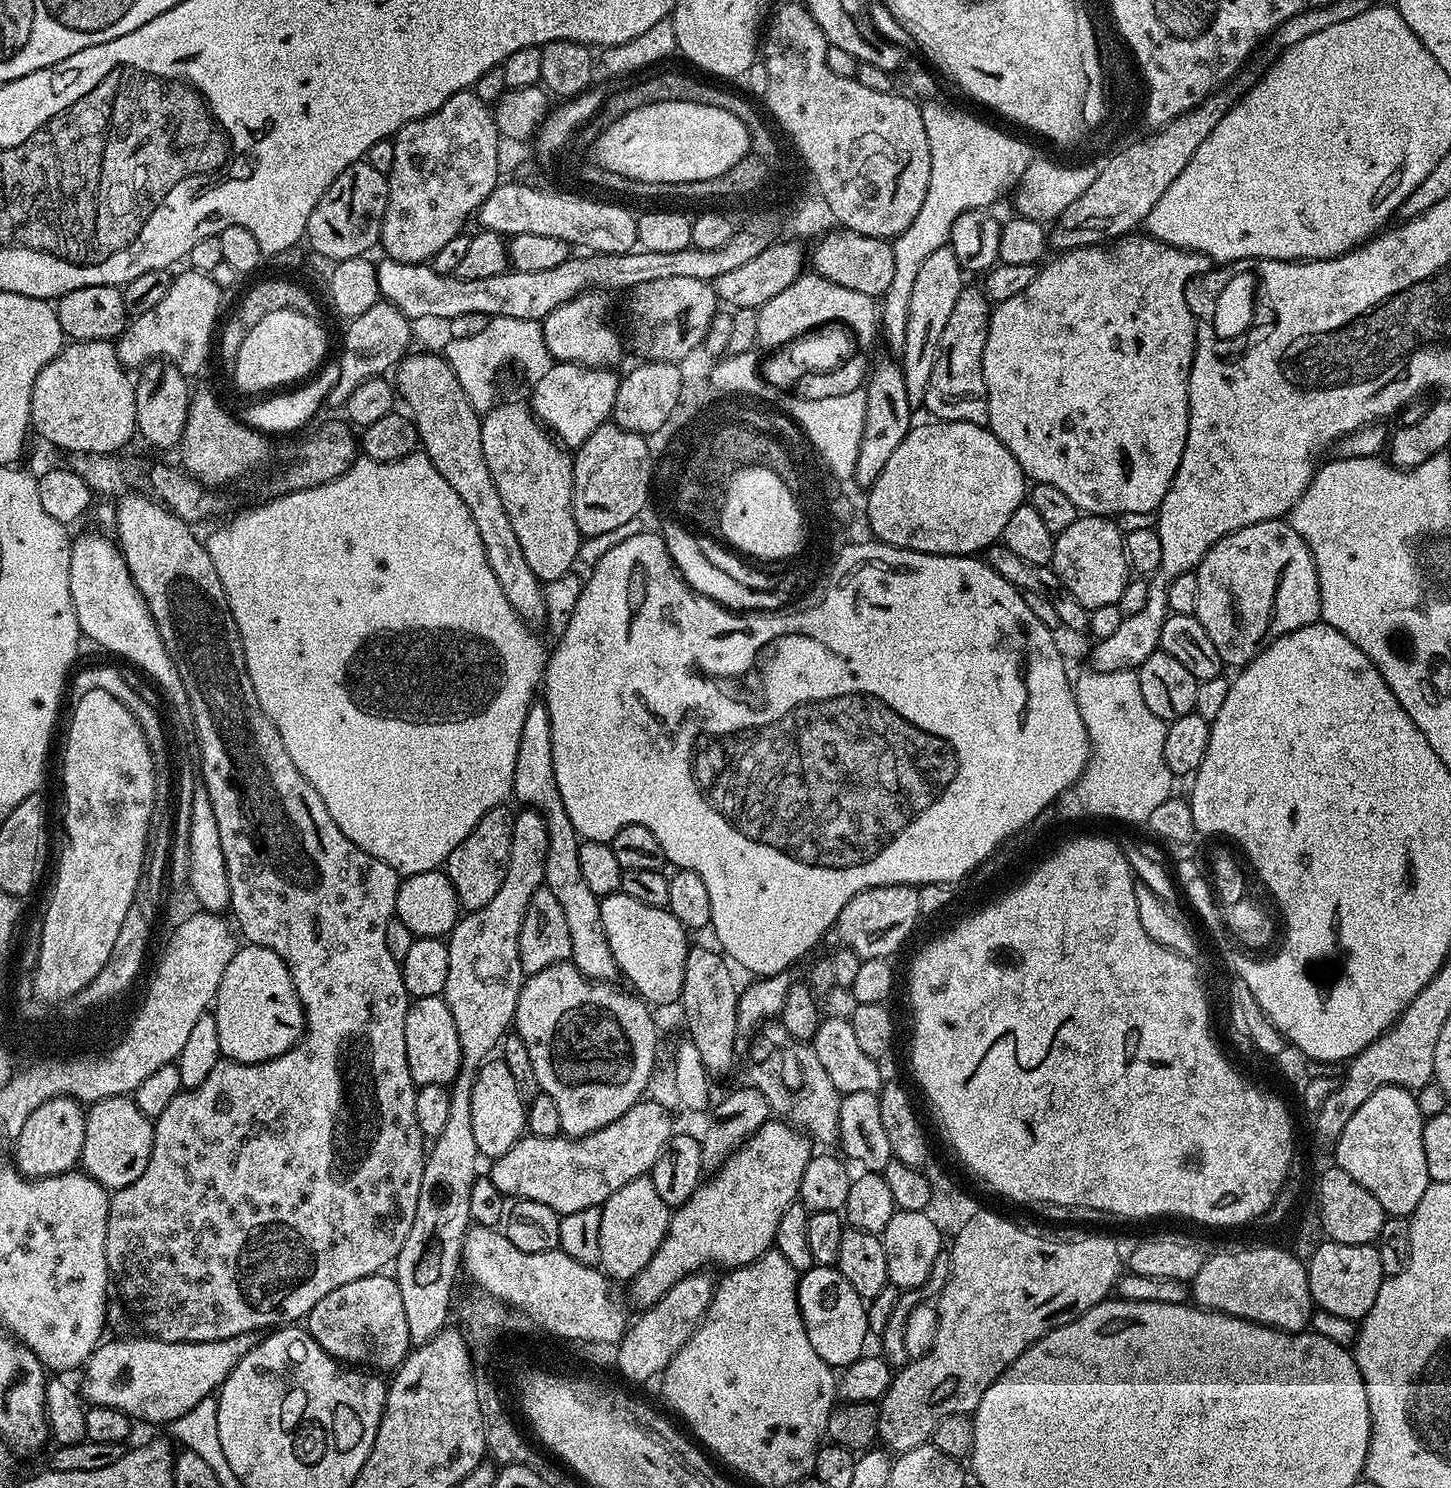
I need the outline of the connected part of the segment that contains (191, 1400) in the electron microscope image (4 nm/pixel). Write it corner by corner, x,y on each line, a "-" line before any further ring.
251,1332
238,1334
229,1340
197,1344
162,1342
144,1334
139,1335
133,1340
105,1339
97,1344
82,1369
84,1381
78,1384
78,1391
89,1405
110,1406
114,1410
122,1410
132,1417
133,1421
145,1420
148,1424
164,1424
164,1426
171,1425
173,1420
182,1418
186,1410
194,1410
194,1406
198,1406
202,1398
213,1395
228,1377
230,1370
234,1370
234,1366
238,1366
238,1362
242,1362
242,1358
250,1354
257,1341
257,1337

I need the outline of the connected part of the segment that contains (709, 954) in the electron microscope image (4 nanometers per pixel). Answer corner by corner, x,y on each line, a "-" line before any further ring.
689,947
679,1003
684,1004
684,1020
688,1023
687,1039
692,1040
698,1048
705,1070
716,1077
731,1070
732,1059
736,1056
738,987
732,981
733,969
729,961
715,947
712,948

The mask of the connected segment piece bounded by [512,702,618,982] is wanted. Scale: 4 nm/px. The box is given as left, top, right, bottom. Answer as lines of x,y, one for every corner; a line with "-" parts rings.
534,702
526,710
526,722
522,722
522,739
518,741
518,758
514,761
514,782
512,796
521,800
524,808
534,808
542,814
546,822
546,830
550,838
550,846
546,850
546,874
543,887
558,898
566,913
566,922
570,929
570,946
572,947
571,963
589,982
612,982
617,979
618,969
614,962
614,954
610,954
610,942
606,942
606,930
602,930
602,914
600,913
601,897
586,886
582,879
582,869
578,867
578,850
582,840
576,835
574,826
570,822
570,814
566,814
566,806
562,806
562,794
558,794
558,782
554,778
554,750
552,749
552,735
550,734
550,714
548,707
542,702

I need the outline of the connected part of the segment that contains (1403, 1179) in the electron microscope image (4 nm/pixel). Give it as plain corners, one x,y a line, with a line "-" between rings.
1382,1086
1350,1114
1350,1122
1334,1145
1335,1167
1346,1170
1358,1186
1366,1186
1388,1216
1411,1217
1428,1189
1426,1150
1422,1147
1424,1121
1417,1097
1409,1089

